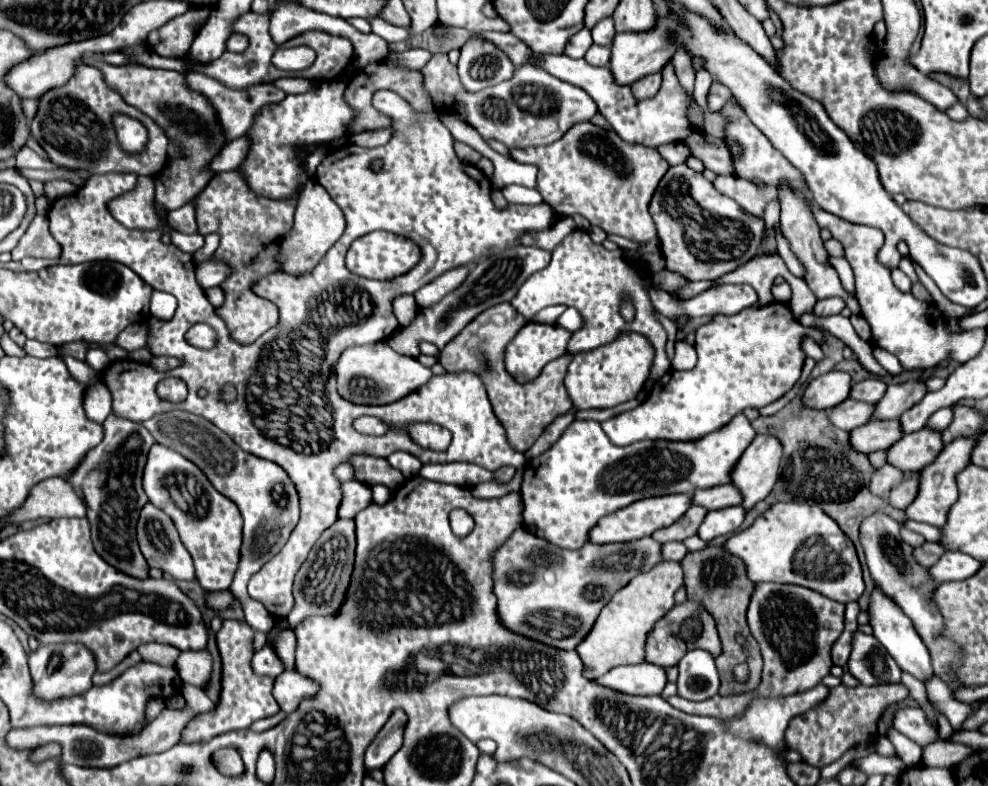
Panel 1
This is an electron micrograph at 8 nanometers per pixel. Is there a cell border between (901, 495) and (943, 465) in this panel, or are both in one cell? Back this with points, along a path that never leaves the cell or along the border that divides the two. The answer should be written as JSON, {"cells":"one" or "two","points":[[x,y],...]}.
{"cells":"two","points":[[904,511],[914,501],[914,498],[916,497],[919,488],[918,474]]}

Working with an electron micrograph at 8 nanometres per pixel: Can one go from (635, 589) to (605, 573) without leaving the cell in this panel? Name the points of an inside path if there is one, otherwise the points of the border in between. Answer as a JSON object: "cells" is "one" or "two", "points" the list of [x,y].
{"cells":"two","points":[[592,628],[602,608],[610,601],[612,595],[620,588],[624,588],[638,574],[648,572],[648,570],[651,570],[661,561]]}

